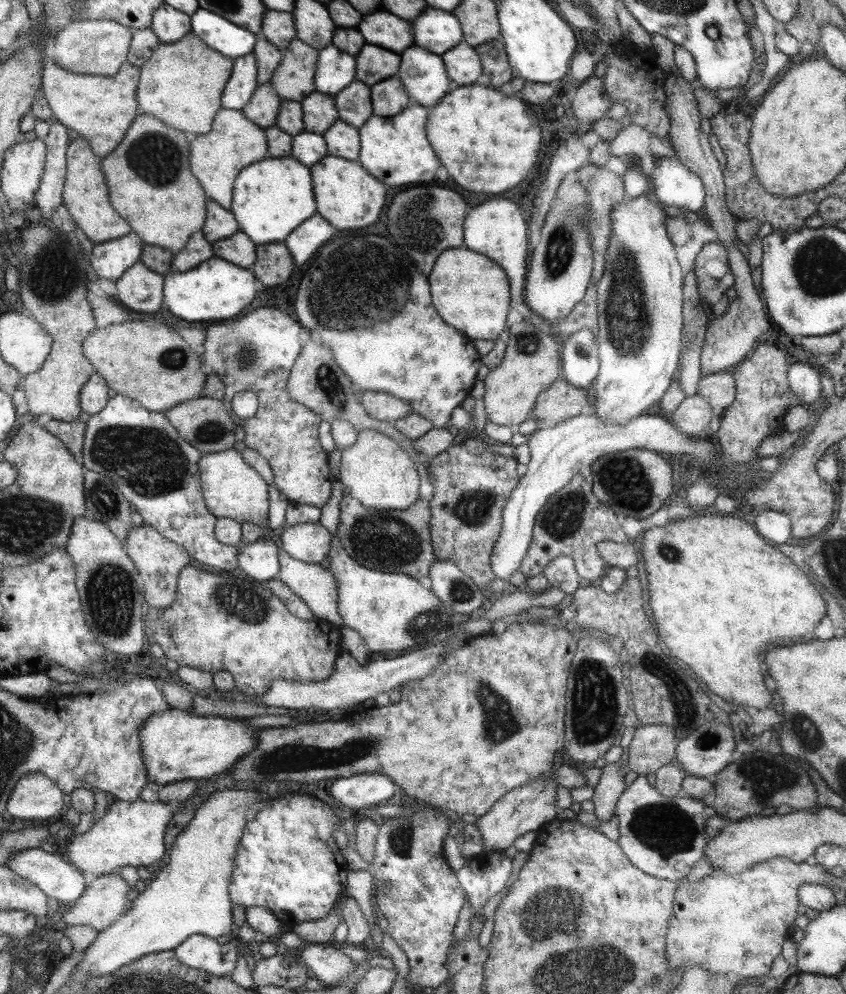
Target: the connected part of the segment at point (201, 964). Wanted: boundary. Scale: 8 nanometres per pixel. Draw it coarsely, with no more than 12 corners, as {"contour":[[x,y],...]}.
{"contour":[[192,935],[172,952],[181,964],[225,977],[240,948]]}

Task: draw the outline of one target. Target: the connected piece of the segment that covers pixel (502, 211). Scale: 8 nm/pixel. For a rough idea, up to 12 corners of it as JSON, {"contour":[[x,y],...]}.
{"contour":[[509,200],[479,204],[465,218],[465,248],[497,260],[523,304],[527,224]]}

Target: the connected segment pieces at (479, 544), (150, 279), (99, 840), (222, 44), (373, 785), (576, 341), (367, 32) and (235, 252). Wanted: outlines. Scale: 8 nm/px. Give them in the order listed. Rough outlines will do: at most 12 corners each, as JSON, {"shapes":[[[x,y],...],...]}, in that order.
{"shapes":[[[481,438],[430,461],[431,541],[477,588],[520,482]],[[141,262],[116,282],[119,301],[137,312],[161,308],[160,273]],[[111,800],[64,857],[85,876],[163,854],[168,804]],[[203,8],[190,33],[234,60],[251,54],[259,37]],[[384,774],[334,779],[331,799],[363,810],[398,788]],[[582,328],[562,343],[563,380],[586,389],[600,366],[596,336]],[[383,10],[362,18],[366,44],[400,54],[413,46],[413,28]],[[241,232],[211,242],[217,258],[247,268],[255,244]]]}

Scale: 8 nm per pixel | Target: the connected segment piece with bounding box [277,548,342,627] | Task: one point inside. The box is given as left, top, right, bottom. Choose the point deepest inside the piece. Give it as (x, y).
(315, 586)

